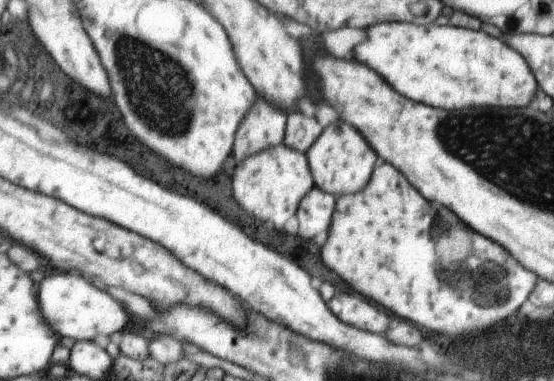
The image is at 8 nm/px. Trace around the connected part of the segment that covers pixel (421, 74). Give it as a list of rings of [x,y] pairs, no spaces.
[[[380,22],[366,30],[366,40],[354,48],[354,58],[374,68],[378,76],[386,76],[402,96],[436,108],[526,106],[538,88],[528,61],[509,44],[488,33],[452,25]]]

